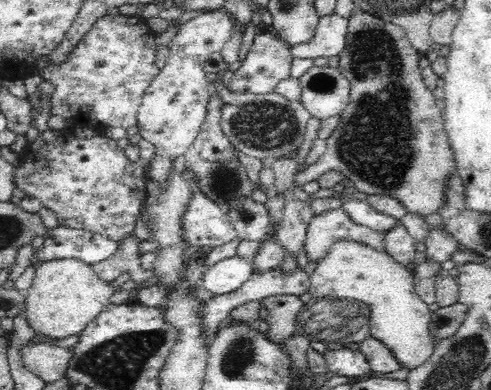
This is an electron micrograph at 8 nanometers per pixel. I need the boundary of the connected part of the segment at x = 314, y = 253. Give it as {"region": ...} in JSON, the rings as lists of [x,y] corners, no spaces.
{"region":[[[330,209],[312,219],[306,233],[304,249],[308,261],[317,263],[336,240],[356,240],[383,250],[383,237],[384,233],[380,231],[354,223],[344,209]]]}

